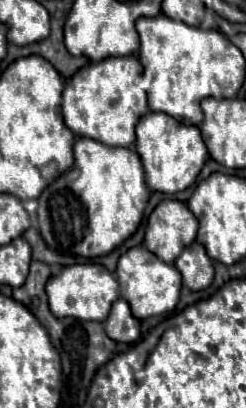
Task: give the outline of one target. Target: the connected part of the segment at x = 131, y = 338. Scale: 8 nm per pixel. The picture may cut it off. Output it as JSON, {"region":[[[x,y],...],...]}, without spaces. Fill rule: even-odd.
{"region":[[[124,298],[112,302],[110,314],[106,318],[106,334],[124,344],[134,344],[140,340],[140,320],[132,316],[130,306]]]}

